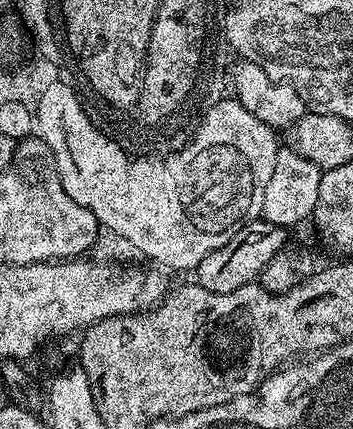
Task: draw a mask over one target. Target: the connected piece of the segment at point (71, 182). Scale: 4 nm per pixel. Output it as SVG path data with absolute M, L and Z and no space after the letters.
M62 81L52 84L37 97L33 112L37 137L48 144L54 155L54 166L64 184L64 192L68 192L76 204L88 208L95 223L102 222L104 229L123 238L144 257L159 262L154 263L159 267L193 271L208 252L224 248L262 218L264 192L276 168L280 149L279 135L268 124L256 120L252 112L245 108L238 110L240 105L237 98L226 96L226 106L218 106L218 110L214 110L214 122L198 134L198 146L190 146L190 150L182 154L182 166L166 166L166 170L162 170L162 166L146 166L146 162L130 166L114 146L106 146L102 135L92 129L92 120L82 110L78 95Z

